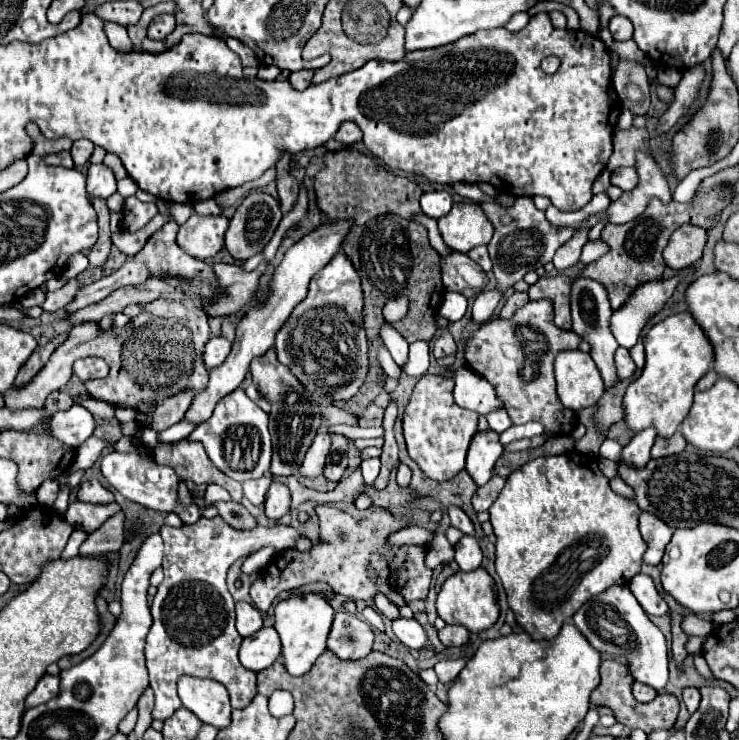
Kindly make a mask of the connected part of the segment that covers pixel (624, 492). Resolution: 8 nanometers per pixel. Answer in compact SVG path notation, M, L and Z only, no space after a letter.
M616 475L616 477L610 479L610 487L612 487L618 495L622 495L622 497L630 497L630 499L634 497L634 491L624 483L624 479L622 479L620 475Z

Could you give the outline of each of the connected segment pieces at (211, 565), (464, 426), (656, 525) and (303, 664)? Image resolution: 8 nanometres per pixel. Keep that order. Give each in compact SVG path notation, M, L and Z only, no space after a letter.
M218 515L214 519L204 519L200 517L192 525L182 525L178 529L174 527L162 527L160 535L164 539L164 581L158 585L158 593L154 595L152 601L152 617L154 625L148 633L146 639L146 667L150 673L150 687L154 689L156 695L156 705L152 709L152 719L168 719L182 703L178 698L177 681L182 675L192 675L192 677L206 677L220 681L228 693L230 693L230 703L233 709L244 709L250 705L254 695L258 693L256 687L256 673L248 671L240 665L238 661L238 649L242 643L240 633L236 633L234 621L234 599L226 587L226 573L234 561L240 557L246 557L266 545L272 545L276 551L296 547L296 541L304 535L302 531L286 525L276 525L276 527L254 527L254 529L234 529L226 525Z
M424 375L416 383L402 417L408 455L418 463L424 475L434 481L448 481L464 469L466 451L478 427L478 413L466 411L454 403L452 385L452 379Z
M644 511L640 515L640 533L642 533L644 541L648 543L648 551L644 553L644 563L648 563L648 565L660 565L664 549L670 543L672 533L674 533L672 527L668 527L656 515Z
M308 593L304 597L290 597L274 607L274 629L282 641L282 663L290 675L304 675L314 665L316 657L326 651L326 639L334 619L334 609L322 595Z

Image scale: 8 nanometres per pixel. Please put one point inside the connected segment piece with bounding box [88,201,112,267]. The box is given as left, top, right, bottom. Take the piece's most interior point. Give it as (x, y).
(98, 254)

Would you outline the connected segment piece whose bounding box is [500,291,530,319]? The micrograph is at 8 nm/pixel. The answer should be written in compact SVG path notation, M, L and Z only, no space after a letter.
M516 291L516 293L506 301L506 305L504 305L504 309L502 309L500 315L502 315L504 319L508 319L508 317L512 317L512 313L514 313L518 307L524 307L528 301L530 301L530 299L528 299L526 293L518 293L518 291Z

